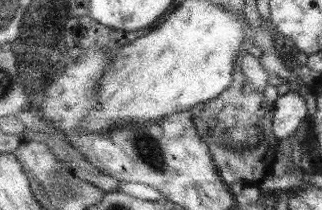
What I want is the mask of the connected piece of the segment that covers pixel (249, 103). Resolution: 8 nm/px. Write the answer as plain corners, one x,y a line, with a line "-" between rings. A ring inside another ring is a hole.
235,69
233,83
218,98
208,102
208,108
194,116
194,123
200,136
209,144
212,157
224,183
259,185
268,176
276,160
278,137
274,133
274,112
276,104
270,104
264,92
256,90
248,82
241,69

